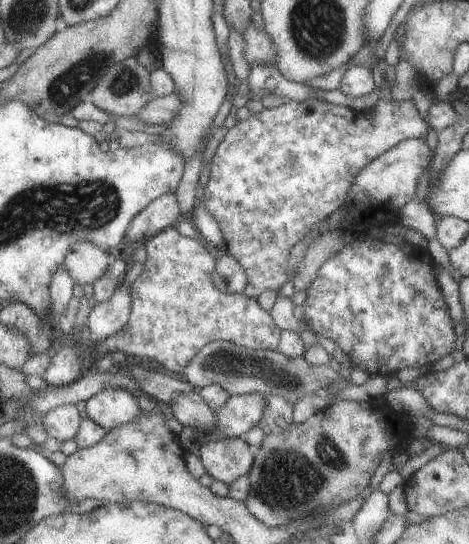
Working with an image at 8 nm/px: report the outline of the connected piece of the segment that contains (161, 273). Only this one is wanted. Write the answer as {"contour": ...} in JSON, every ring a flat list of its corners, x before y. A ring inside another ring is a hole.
{"contour":[[168,227,142,245,146,249,146,261,130,289,132,307,128,323,104,339,96,347,96,355,104,357,108,351,122,351,142,361,154,361,168,375,182,379,184,367,212,341,228,341,234,347,250,351,276,349,282,331,260,309,256,299,242,297,242,293,222,293,212,285,216,255,198,237,182,237,174,227]]}

